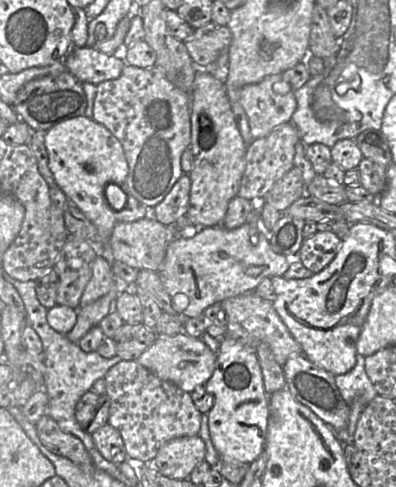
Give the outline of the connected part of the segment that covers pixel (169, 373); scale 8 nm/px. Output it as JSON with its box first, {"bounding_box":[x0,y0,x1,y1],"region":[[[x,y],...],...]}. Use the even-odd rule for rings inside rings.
{"bounding_box":[136,332,217,393],"region":[[[180,332],[174,336],[157,335],[153,345],[145,350],[136,361],[159,379],[174,384],[184,392],[192,393],[197,386],[204,386],[210,379],[216,358],[217,355],[200,338]]]}

